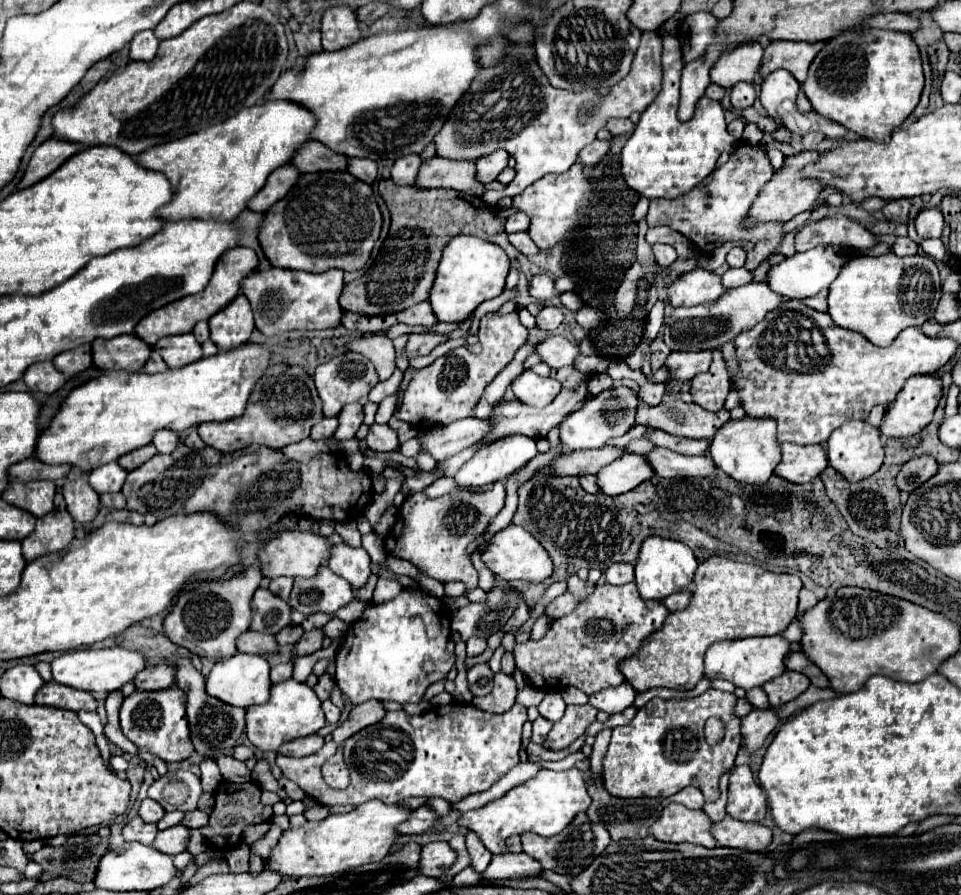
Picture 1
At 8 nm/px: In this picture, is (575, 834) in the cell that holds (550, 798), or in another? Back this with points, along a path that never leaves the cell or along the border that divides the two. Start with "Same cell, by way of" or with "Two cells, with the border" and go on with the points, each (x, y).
Two cells, with the border (520, 835), (534, 832), (545, 838), (555, 837), (574, 821), (577, 814), (586, 813)

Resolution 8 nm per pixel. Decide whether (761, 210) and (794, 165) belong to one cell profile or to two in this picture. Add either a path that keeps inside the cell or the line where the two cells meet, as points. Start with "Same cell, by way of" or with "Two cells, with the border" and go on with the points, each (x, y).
Same cell, by way of (772, 187)

